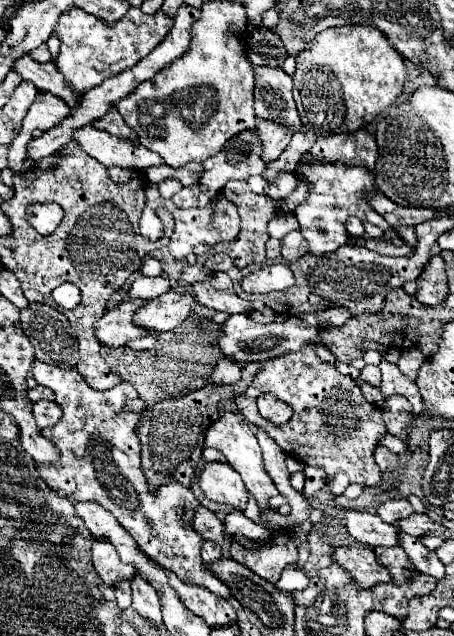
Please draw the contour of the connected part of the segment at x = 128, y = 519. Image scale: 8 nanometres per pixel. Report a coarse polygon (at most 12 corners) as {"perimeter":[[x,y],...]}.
{"perimeter":[[33,362],[63,420],[37,464],[59,494],[103,504],[185,584],[229,598],[201,560],[191,488],[153,490],[129,382],[95,390]]}

